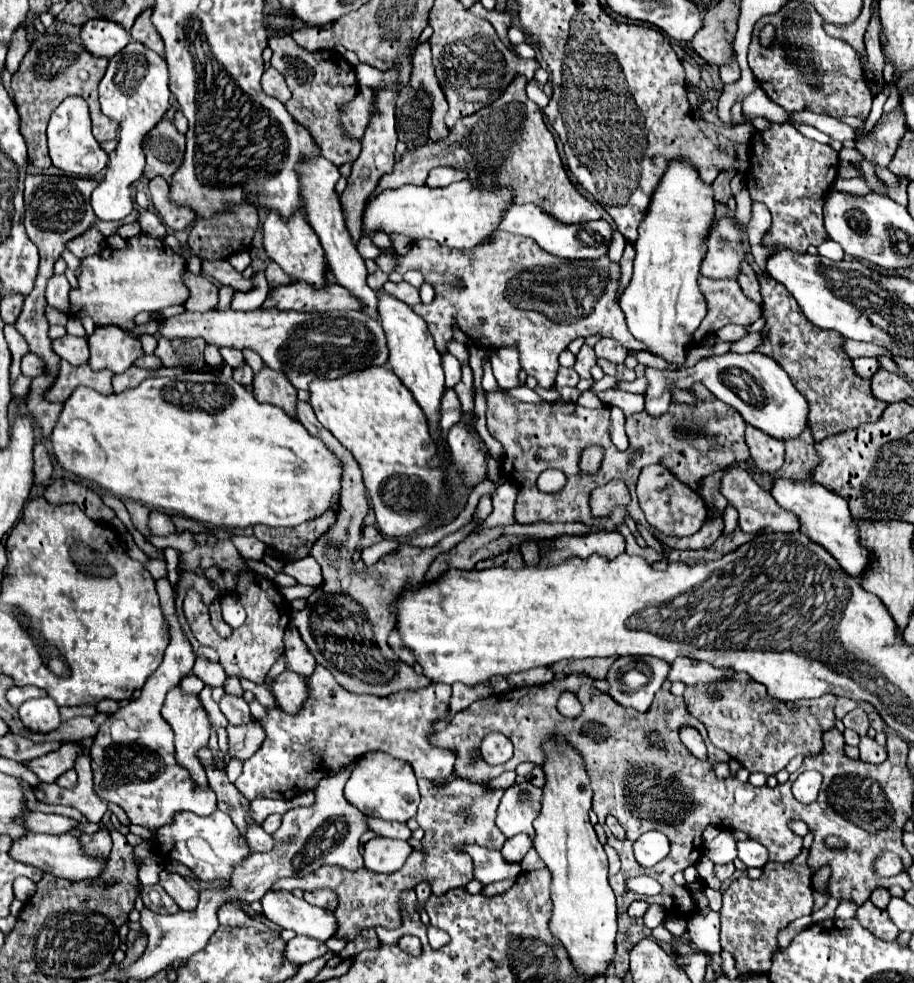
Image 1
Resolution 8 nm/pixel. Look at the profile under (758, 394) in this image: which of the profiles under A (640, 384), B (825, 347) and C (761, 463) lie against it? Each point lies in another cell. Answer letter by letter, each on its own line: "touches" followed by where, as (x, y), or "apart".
A: touches (648, 384)
B: touches (790, 381)
C: touches (764, 432)

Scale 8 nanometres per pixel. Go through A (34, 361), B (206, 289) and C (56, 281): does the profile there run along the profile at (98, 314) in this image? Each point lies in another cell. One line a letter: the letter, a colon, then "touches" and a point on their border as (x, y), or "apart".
A: apart
B: touches (186, 285)
C: touches (69, 301)

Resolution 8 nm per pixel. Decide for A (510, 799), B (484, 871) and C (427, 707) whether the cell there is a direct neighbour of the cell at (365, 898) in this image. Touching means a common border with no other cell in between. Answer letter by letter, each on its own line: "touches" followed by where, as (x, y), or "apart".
A: touches (495, 818)
B: touches (470, 855)
C: touches (426, 778)

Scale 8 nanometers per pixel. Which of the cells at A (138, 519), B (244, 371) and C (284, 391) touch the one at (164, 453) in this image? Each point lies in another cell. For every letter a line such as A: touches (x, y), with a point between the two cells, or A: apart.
A: touches (137, 501)
B: touches (236, 380)
C: touches (274, 405)

